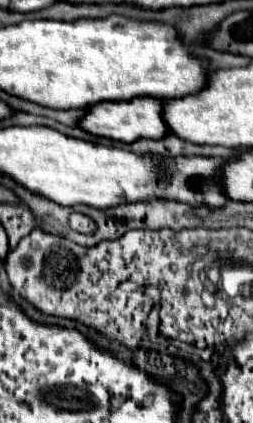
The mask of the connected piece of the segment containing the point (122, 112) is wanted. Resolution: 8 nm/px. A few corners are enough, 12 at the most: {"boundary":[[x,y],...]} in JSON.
{"boundary":[[154,97],[102,101],[80,127],[132,143],[162,139],[168,125]]}

